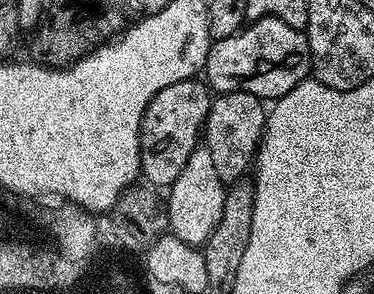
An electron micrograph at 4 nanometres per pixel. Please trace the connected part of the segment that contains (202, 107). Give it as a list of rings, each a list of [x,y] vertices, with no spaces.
[[[195,78],[164,86],[164,90],[148,102],[140,126],[141,175],[144,180],[146,176],[147,185],[166,190],[176,178],[180,178],[184,166],[188,166],[188,158],[192,158],[192,150],[196,150],[203,139],[211,99],[211,89]]]

